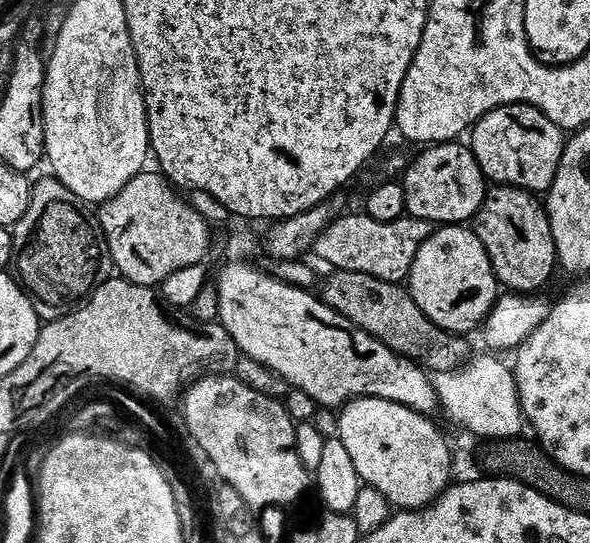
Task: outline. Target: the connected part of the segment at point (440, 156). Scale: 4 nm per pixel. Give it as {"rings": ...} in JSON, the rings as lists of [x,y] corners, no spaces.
{"rings":[[[453,141],[431,144],[424,150],[427,151],[412,160],[411,167],[406,167],[401,178],[407,214],[419,218],[424,224],[435,222],[439,226],[453,226],[470,223],[489,196],[489,180],[483,175],[470,145]]]}

